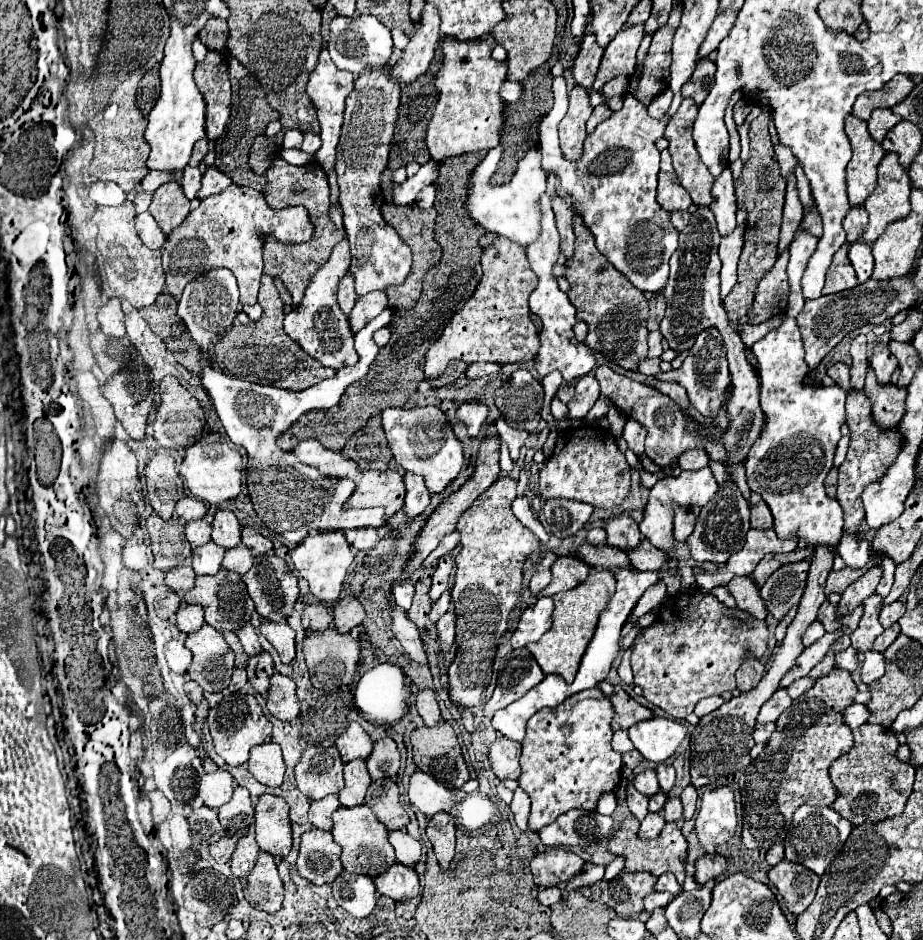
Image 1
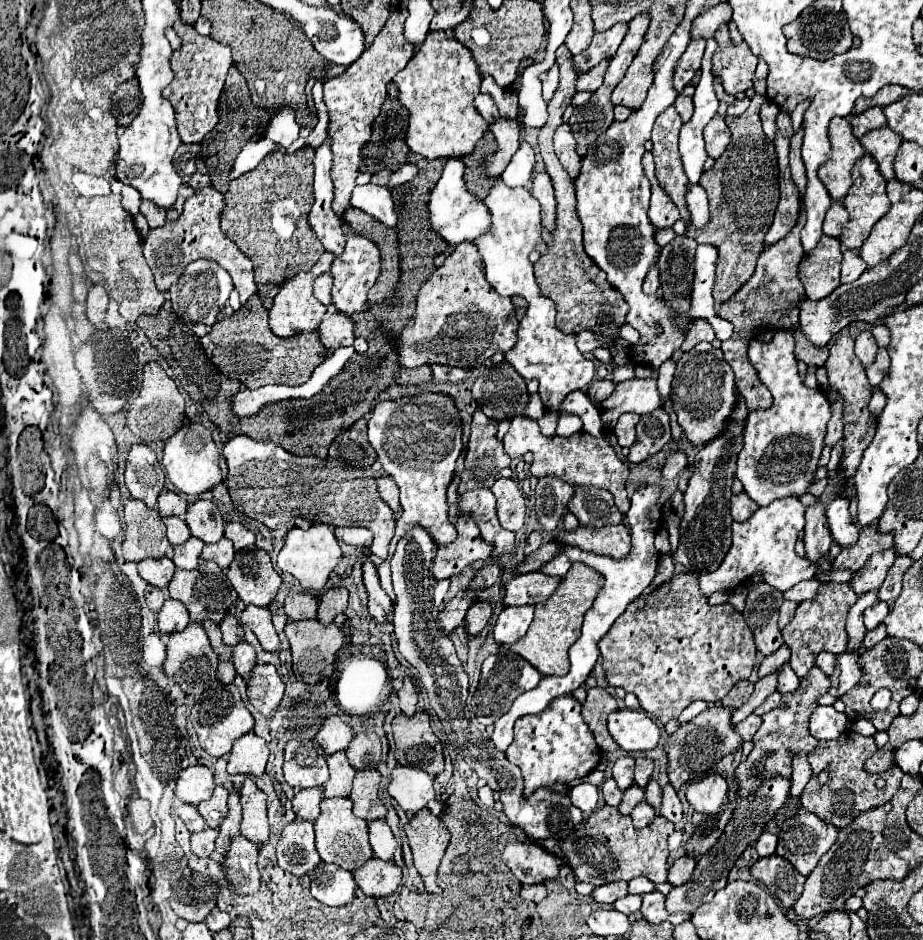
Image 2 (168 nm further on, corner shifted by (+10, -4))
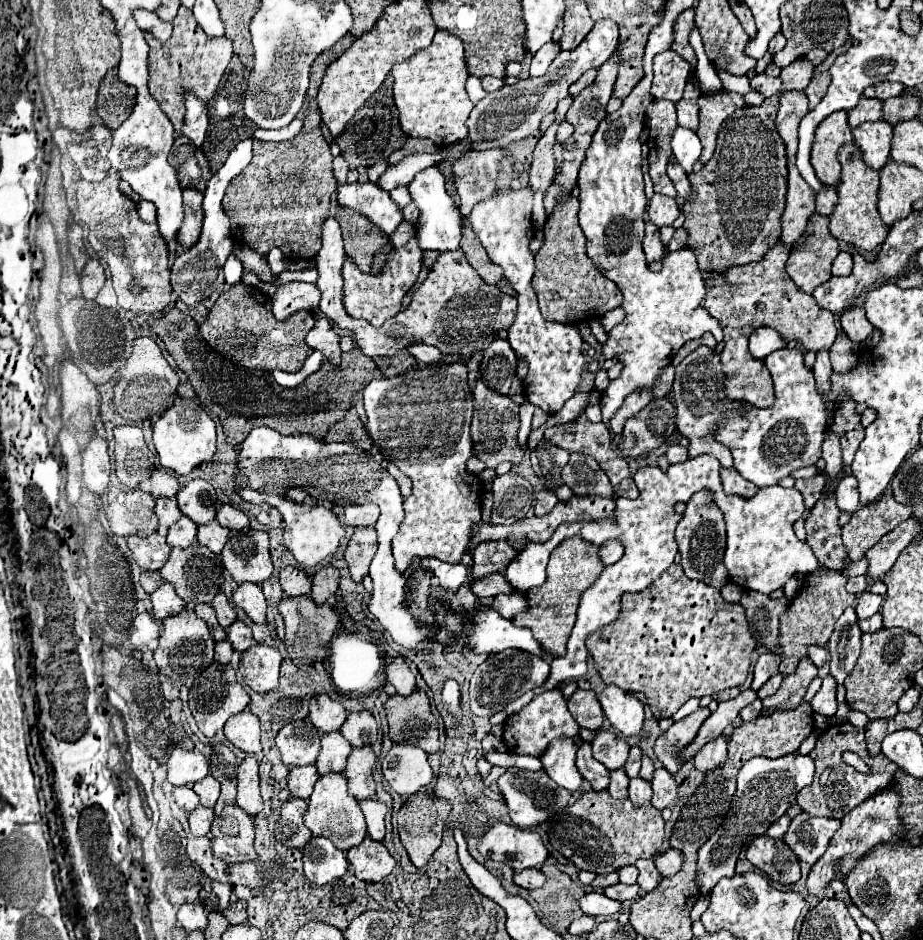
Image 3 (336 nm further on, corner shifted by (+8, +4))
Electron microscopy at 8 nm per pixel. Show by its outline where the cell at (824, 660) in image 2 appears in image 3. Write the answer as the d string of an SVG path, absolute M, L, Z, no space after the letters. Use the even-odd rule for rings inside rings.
M816 645L808 647L808 659L810 659L816 667L822 667L824 661L826 661L826 657L828 657L828 651L826 651L824 647L816 647Z

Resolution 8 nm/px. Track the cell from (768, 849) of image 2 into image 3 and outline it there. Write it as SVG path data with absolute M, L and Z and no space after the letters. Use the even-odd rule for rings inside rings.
M782 815L776 823L772 823L772 827L768 827L768 837L780 839L780 837L786 833L788 825L790 825L790 817L788 817L788 815Z

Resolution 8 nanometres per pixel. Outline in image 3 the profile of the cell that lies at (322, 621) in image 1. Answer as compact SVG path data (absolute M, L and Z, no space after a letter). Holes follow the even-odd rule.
M282 567L280 571L280 585L286 593L286 597L296 597L296 595L308 595L310 593L310 577L296 567Z

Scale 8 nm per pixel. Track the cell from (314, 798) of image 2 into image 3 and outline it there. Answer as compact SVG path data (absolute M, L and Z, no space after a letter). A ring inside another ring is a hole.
M292 767L288 773L288 789L292 797L308 799L312 795L312 787L318 779L316 767Z

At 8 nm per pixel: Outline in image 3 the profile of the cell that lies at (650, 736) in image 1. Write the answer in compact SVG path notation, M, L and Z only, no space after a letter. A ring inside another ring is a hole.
M606 685L600 693L600 705L612 727L624 737L638 735L642 731L644 705L630 691L624 691L616 685Z

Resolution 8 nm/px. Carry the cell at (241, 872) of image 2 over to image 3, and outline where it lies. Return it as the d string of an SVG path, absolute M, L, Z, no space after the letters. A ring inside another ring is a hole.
M226 805L220 817L214 817L214 855L228 863L240 861L258 861L258 855L252 847L254 827L252 817L248 817L240 807Z

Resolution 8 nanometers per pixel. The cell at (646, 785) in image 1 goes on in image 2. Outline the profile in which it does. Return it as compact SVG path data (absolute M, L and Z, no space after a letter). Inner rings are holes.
M620 757L612 765L612 777L618 783L620 791L626 791L626 787L634 785L634 757Z

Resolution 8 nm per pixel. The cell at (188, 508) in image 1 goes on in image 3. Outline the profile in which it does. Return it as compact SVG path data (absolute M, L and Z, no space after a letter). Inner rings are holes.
M162 469L152 471L152 475L150 475L148 481L150 481L150 493L154 497L174 497L176 491L178 491L178 487L180 487L178 479L172 473L162 471Z

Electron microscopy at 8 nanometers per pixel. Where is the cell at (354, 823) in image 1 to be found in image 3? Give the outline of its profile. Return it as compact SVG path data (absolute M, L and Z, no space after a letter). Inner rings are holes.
M328 773L328 775L320 775L312 797L308 799L308 809L304 813L304 823L306 827L312 831L312 835L320 835L320 837L328 837L338 849L348 851L350 847L362 843L362 839L366 837L366 823L364 823L364 815L360 811L358 801L348 793L346 789L346 779L342 773Z

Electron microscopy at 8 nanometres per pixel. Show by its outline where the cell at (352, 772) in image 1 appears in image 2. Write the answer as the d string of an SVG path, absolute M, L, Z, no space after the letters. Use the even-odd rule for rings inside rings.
M334 753L326 761L330 769L330 779L324 785L324 795L326 797L348 797L356 769L348 763L348 757L344 753Z

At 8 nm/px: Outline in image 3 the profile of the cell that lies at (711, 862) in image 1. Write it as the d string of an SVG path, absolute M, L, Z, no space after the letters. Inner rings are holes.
M668 849L654 859L654 865L660 871L660 875L664 875L664 877L676 875L680 871L680 865L682 865L682 853L676 849Z

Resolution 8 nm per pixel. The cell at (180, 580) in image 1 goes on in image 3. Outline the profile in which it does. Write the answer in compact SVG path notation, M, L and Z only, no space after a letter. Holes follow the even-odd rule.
M152 533L148 537L132 535L126 539L126 543L134 555L134 561L144 571L160 571L172 549L160 533Z

